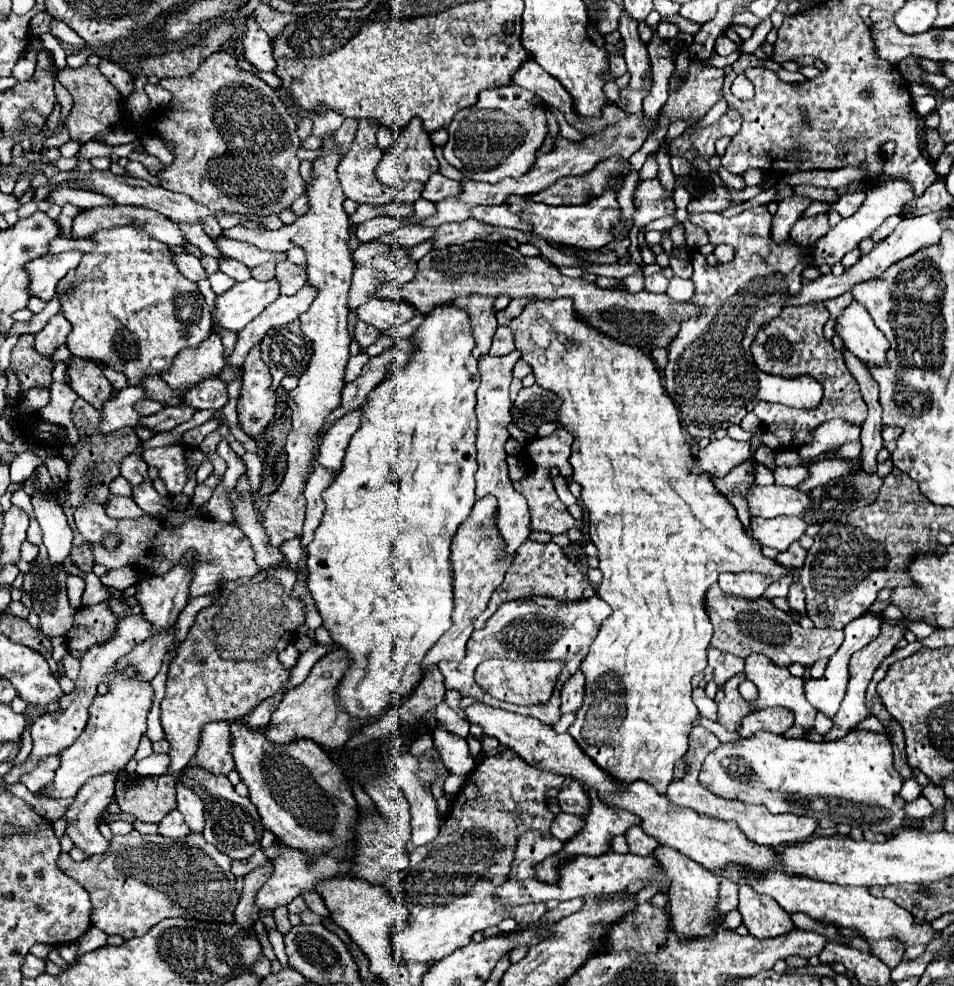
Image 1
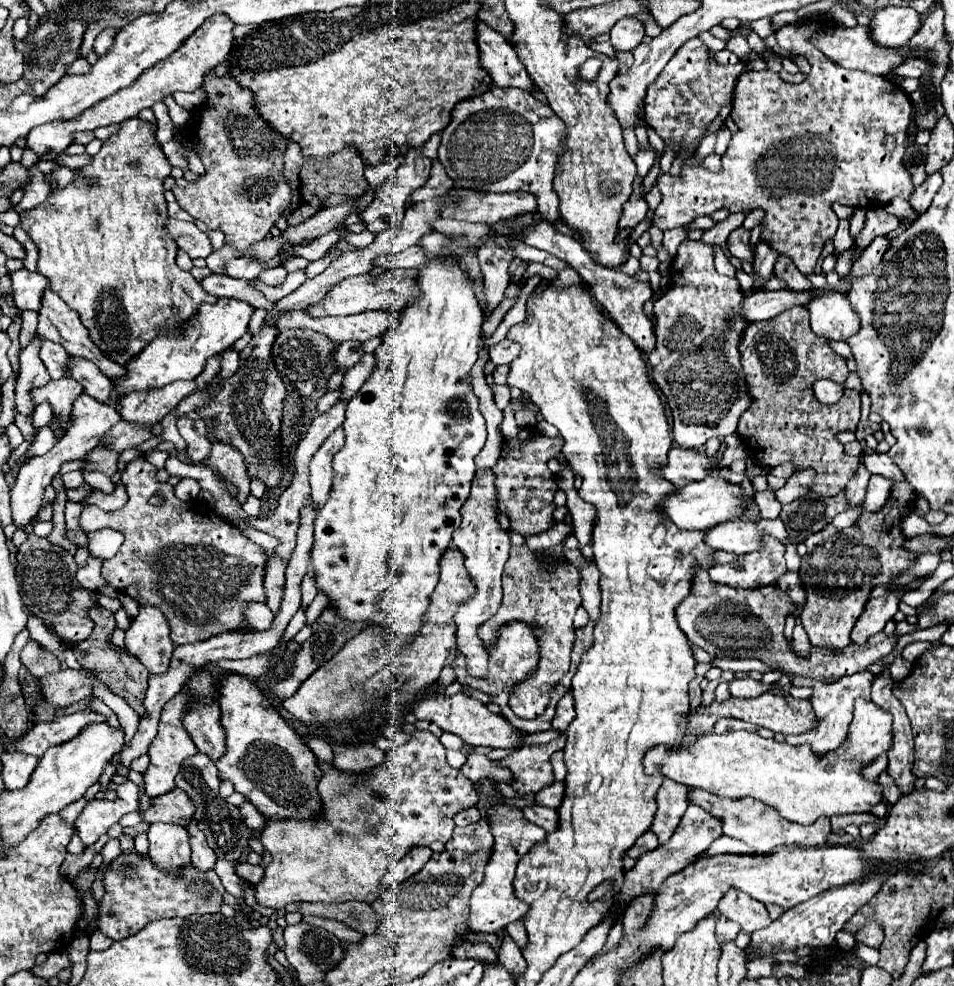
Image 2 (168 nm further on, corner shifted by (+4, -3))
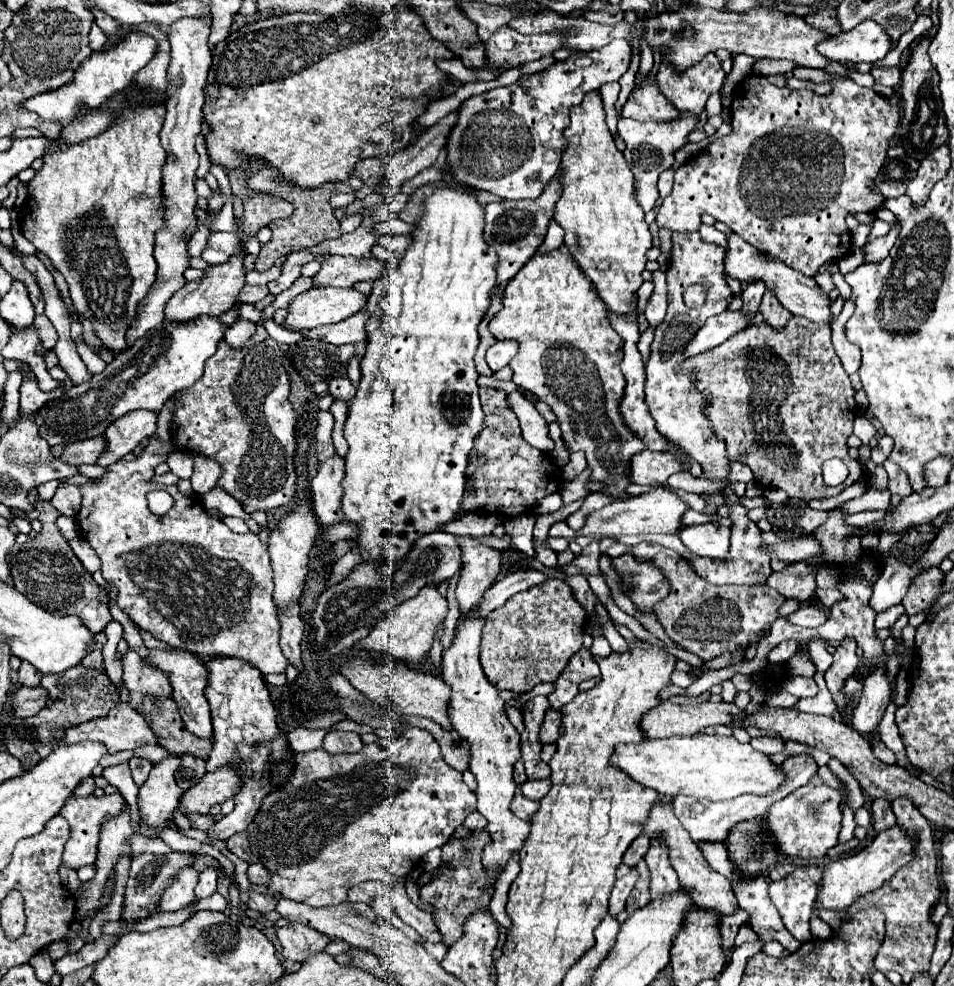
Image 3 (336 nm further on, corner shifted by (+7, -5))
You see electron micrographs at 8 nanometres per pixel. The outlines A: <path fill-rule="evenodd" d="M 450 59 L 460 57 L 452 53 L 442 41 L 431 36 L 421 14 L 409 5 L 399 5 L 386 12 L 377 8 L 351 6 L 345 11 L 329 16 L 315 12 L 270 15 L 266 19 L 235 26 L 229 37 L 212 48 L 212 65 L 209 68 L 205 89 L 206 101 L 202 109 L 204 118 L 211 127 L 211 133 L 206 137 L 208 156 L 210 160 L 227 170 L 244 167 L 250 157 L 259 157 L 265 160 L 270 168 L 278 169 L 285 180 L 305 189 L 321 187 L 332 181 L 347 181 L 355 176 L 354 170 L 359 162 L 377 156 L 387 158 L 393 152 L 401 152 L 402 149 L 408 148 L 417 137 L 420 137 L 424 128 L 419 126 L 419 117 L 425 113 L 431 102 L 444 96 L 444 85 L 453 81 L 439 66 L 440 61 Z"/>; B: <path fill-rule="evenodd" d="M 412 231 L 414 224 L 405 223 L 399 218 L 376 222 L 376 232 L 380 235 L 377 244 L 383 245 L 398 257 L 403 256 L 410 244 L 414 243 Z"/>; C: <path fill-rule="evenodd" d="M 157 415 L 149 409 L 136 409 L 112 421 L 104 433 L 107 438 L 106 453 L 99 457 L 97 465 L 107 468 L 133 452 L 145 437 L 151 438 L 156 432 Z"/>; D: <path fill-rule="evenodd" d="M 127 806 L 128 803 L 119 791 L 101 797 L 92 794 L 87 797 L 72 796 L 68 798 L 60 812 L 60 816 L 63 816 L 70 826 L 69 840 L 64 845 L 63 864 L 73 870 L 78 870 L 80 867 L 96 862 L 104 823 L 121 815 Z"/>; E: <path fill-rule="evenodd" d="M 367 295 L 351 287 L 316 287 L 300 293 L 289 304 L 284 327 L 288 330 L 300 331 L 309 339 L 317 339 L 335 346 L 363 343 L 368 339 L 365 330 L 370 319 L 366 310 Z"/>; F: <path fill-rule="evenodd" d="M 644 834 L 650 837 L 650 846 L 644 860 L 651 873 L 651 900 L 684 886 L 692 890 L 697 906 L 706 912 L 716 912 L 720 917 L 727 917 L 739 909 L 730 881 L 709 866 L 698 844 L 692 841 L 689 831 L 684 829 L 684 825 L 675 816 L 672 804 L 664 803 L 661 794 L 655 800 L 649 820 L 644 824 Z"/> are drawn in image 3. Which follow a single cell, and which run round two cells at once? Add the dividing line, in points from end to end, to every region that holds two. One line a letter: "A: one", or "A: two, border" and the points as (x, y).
A: one
B: two, border (411, 234), (395, 234), (380, 235)
C: one
D: one
E: two, border (365, 308), (337, 322), (299, 330)
F: two, border (650, 838), (659, 835), (668, 846), (668, 858), (671, 868), (676, 873), (680, 885)

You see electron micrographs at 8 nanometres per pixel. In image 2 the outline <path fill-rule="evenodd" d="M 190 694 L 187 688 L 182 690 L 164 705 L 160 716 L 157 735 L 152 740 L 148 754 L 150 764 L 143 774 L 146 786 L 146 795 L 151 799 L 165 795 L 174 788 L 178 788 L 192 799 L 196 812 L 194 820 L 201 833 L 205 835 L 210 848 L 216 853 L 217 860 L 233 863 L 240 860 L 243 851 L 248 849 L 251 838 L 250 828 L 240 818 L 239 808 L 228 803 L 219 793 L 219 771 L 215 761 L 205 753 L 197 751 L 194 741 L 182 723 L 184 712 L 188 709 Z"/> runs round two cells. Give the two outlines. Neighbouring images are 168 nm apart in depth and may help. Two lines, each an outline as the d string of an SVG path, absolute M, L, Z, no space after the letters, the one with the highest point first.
M187 688L182 690L170 699L166 705L164 705L162 714L160 716L157 735L152 740L150 748L148 749L148 754L150 756L150 764L147 767L146 772L143 774L146 786L146 795L151 799L155 797L160 797L160 795L165 795L169 791L173 791L176 788L175 778L180 772L181 764L184 759L199 753L197 751L194 741L192 741L190 734L186 731L182 723L184 712L188 709L190 694Z
M195 753L184 759L181 764L180 772L176 775L176 788L184 791L192 799L196 812L194 820L201 833L205 835L210 848L216 853L217 860L224 860L233 863L240 860L243 851L248 849L248 843L251 838L250 828L244 824L240 818L239 808L228 803L219 793L219 771L216 768L215 761L208 758L205 753Z

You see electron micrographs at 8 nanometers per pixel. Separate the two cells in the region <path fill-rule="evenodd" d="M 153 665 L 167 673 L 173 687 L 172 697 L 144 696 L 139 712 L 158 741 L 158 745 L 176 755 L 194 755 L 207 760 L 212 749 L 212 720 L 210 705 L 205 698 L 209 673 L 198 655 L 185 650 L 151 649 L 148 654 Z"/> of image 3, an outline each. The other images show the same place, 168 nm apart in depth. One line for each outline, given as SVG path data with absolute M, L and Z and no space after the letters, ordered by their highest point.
M154 648L149 651L148 656L153 665L167 673L171 680L172 698L177 704L185 729L201 740L212 740L211 710L204 693L209 676L205 664L201 663L198 655L178 649L164 651Z
M144 696L139 712L158 741L158 745L176 755L194 755L207 760L212 740L201 740L185 729L172 697Z

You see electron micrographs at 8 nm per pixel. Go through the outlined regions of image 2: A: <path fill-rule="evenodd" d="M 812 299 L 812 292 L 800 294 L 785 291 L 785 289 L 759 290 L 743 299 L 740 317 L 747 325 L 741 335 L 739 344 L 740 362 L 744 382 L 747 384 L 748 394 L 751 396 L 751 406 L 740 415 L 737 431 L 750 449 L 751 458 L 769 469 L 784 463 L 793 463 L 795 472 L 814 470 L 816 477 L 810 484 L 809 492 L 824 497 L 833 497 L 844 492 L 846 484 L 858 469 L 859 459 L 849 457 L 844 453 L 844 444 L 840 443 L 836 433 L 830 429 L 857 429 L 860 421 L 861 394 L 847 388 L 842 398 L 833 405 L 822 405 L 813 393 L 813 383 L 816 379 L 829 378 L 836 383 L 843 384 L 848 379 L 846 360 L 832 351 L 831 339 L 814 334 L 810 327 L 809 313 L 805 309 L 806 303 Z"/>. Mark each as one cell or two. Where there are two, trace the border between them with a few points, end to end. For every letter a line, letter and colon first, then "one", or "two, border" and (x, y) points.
A: two, border (804, 306), (794, 305), (770, 318), (749, 323)

